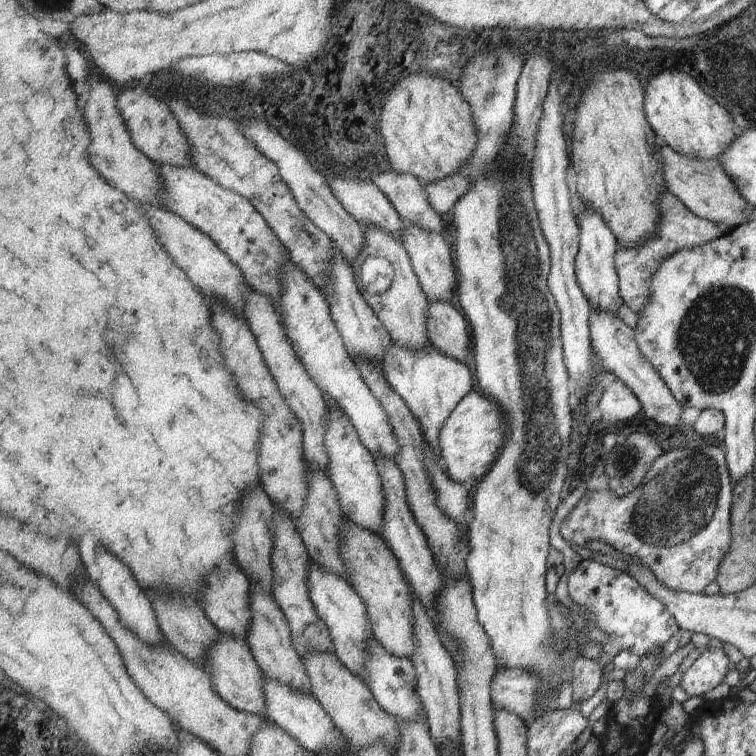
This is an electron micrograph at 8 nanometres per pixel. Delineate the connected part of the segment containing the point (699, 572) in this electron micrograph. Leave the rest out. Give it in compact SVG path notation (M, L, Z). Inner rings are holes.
M709 446L706 448L695 447L688 449L675 449L665 453L659 457L655 464L648 470L645 480L635 489L629 496L619 497L611 492L611 489L604 490L587 490L586 493L580 498L579 502L572 508L570 513L562 520L560 527L560 536L571 544L577 544L584 547L587 542L604 542L609 544L616 551L624 553L627 557L632 557L638 563L647 565L656 574L656 577L665 586L671 590L682 593L700 593L707 584L711 584L716 580L719 574L720 563L730 548L731 532L729 532L729 504L731 504L731 484L727 480L727 468L725 468L725 461L723 460L724 452L721 447Z

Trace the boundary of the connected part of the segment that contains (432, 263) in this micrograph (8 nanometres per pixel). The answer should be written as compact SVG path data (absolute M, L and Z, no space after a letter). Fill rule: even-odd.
M404 221L404 231L402 232L401 242L410 254L413 268L419 276L423 290L430 299L431 303L437 301L449 301L453 296L455 284L458 284L457 264L453 264L451 258L451 248L447 244L447 240L443 238L441 233L430 233L411 221Z

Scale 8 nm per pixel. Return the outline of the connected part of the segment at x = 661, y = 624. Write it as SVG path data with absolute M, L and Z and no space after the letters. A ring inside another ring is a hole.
M583 560L571 572L567 579L568 592L573 600L573 606L583 607L595 614L599 628L609 634L609 638L602 646L602 654L595 660L604 668L621 650L630 650L642 657L655 648L661 649L675 634L677 630L683 634L678 626L678 619L670 610L659 602L634 576L627 571L621 571L607 564Z

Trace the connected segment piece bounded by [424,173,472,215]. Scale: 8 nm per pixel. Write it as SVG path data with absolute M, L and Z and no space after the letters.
M457 173L443 181L427 185L424 189L428 194L431 206L434 206L434 209L441 215L454 210L459 199L472 189L471 184L470 176Z

